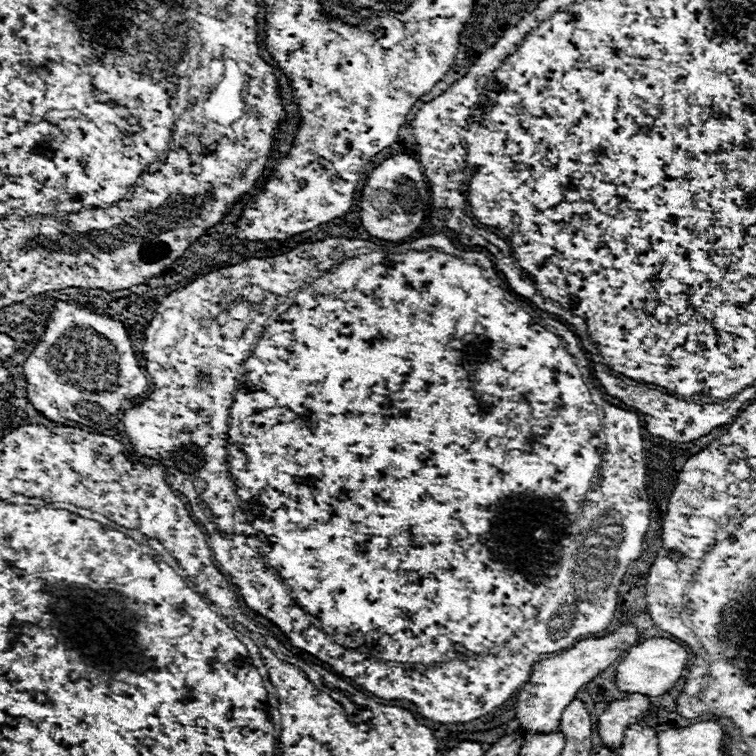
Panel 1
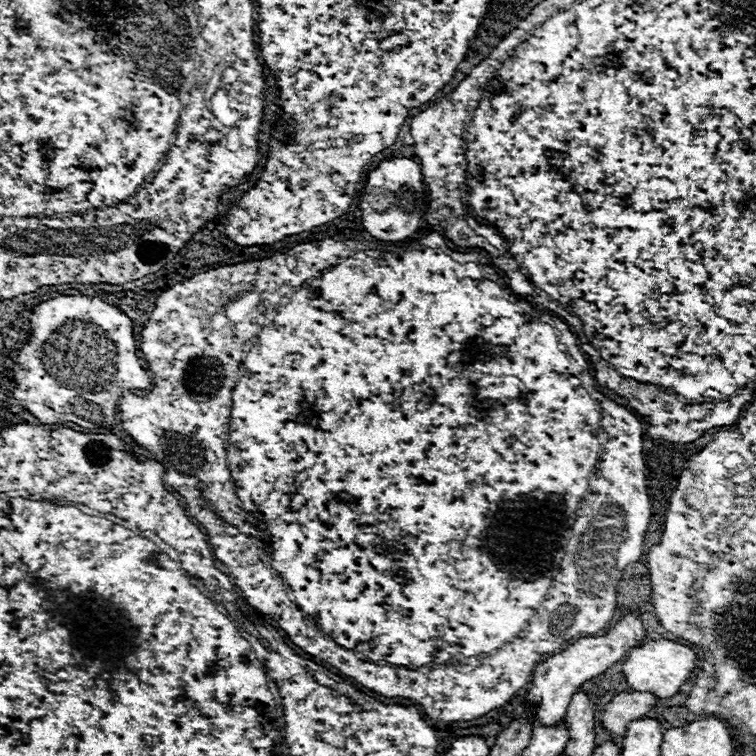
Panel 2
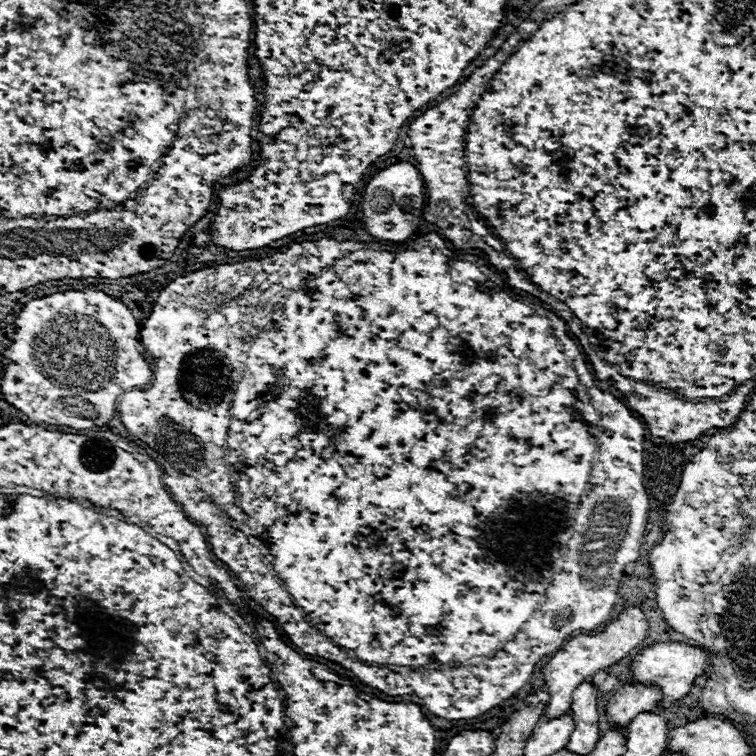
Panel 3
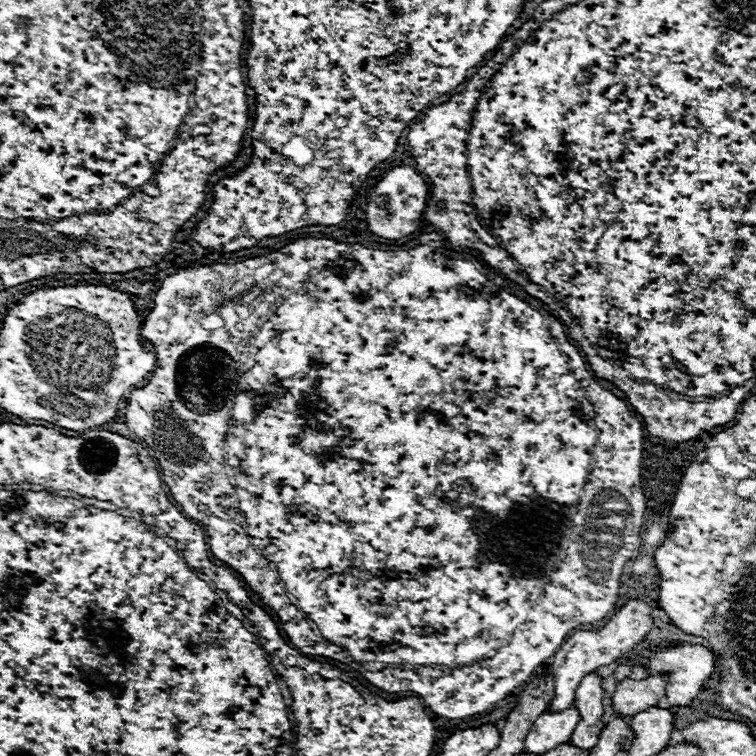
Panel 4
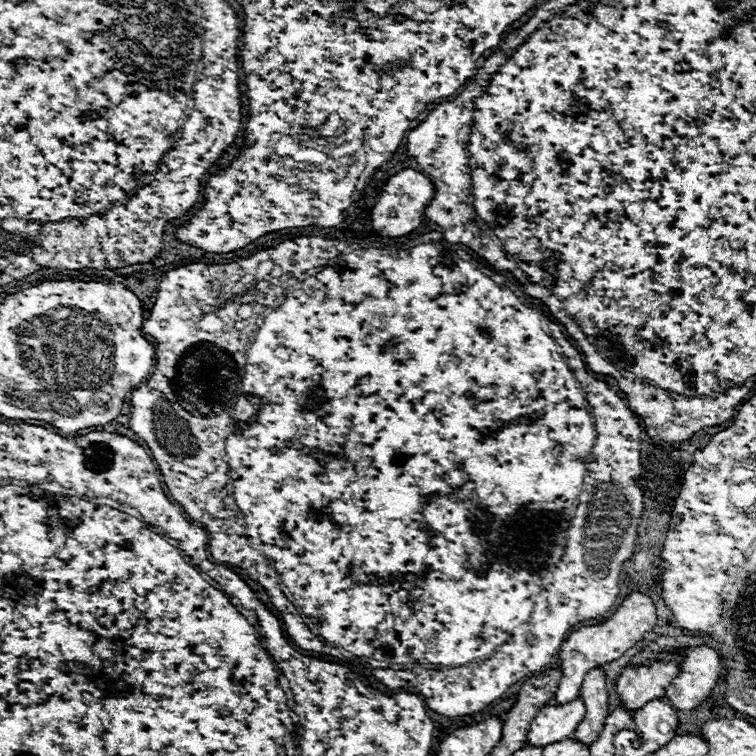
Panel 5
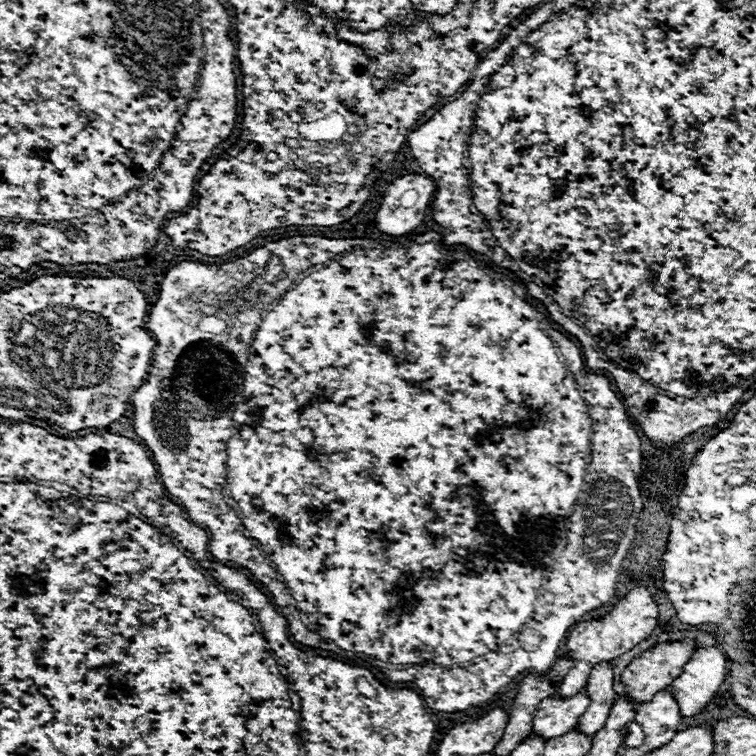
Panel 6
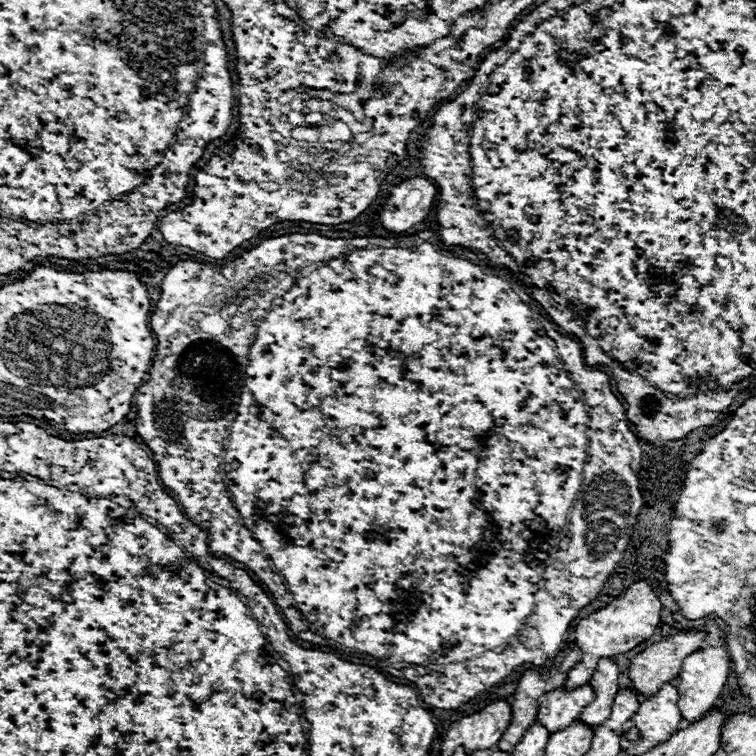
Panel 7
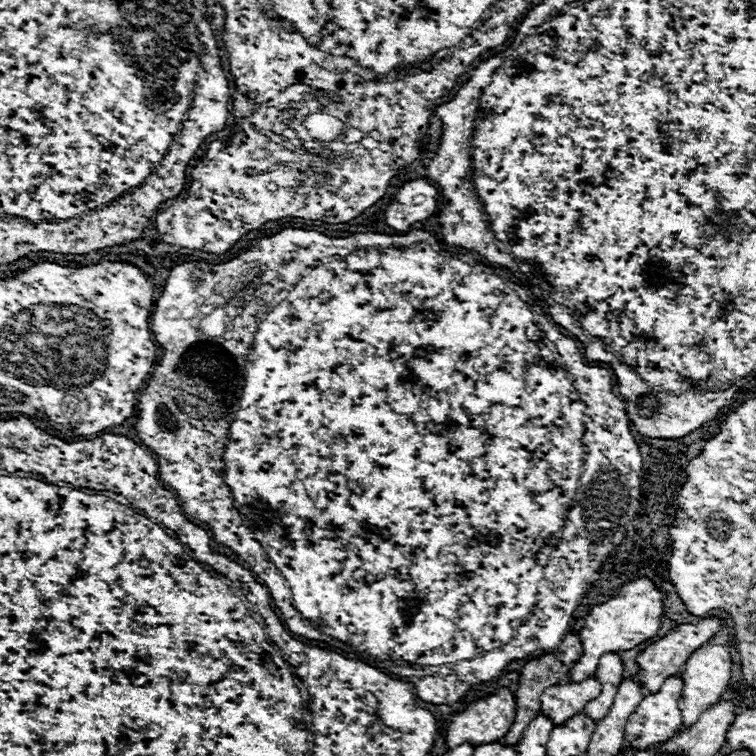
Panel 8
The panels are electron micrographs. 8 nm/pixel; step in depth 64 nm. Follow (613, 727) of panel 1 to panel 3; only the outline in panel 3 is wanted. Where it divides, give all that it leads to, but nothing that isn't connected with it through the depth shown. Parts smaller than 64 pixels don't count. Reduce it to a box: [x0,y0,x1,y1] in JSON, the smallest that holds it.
[606,684,662,728]

